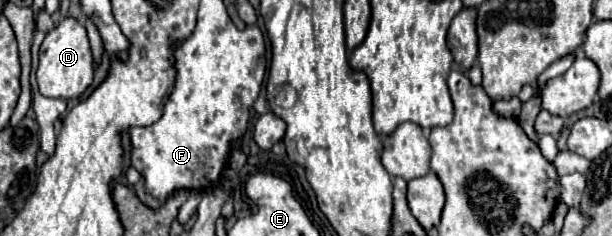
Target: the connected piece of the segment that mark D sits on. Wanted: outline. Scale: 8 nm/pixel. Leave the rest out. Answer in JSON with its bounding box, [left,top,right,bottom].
[37,17,93,99]

